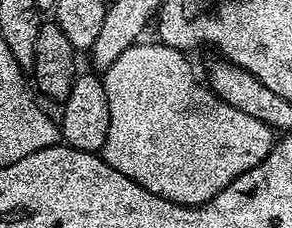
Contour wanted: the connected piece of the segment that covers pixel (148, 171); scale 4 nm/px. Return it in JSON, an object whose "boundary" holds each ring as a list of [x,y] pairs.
{"boundary":[[[155,40],[147,41],[126,47],[126,51],[122,51],[122,55],[118,55],[118,59],[114,59],[112,64],[110,70],[110,76],[112,76],[112,81],[110,80],[110,100],[112,102],[110,131],[106,135],[102,156],[106,163],[110,163],[110,167],[114,167],[114,171],[122,171],[122,175],[126,175],[126,179],[134,179],[134,183],[146,187],[146,191],[150,191],[162,199],[173,201],[179,205],[205,205],[207,201],[214,199],[214,195],[218,195],[218,191],[222,191],[230,183],[234,183],[234,179],[238,179],[238,175],[250,171],[255,165],[262,163],[262,159],[266,159],[270,155],[274,144],[274,130],[266,123],[261,123],[260,120],[253,119],[251,115],[245,115],[242,111],[218,100],[216,94],[201,82],[200,86],[196,82],[195,75],[192,74],[191,63],[184,58],[187,56],[181,50],[159,44]]]}

